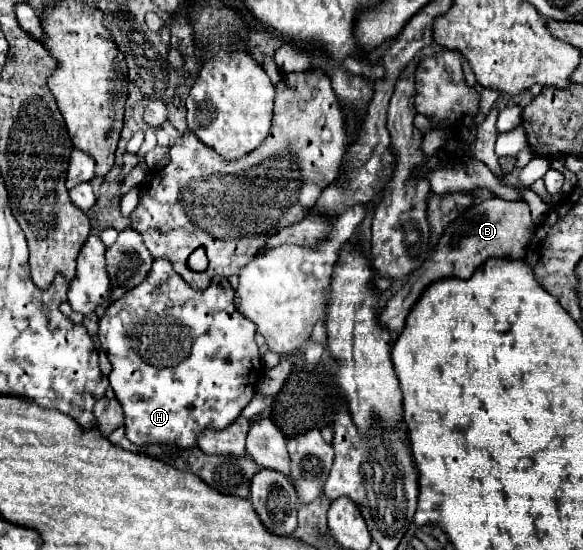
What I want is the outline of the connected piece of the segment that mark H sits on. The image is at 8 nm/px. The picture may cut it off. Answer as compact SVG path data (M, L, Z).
M155 260L147 280L115 300L99 320L99 342L113 364L109 382L123 404L127 438L137 448L153 444L195 448L199 434L231 426L245 404L251 402L265 368L253 338L255 324L235 308L233 294L227 278L215 276L205 290L195 290L183 282L167 260Z

